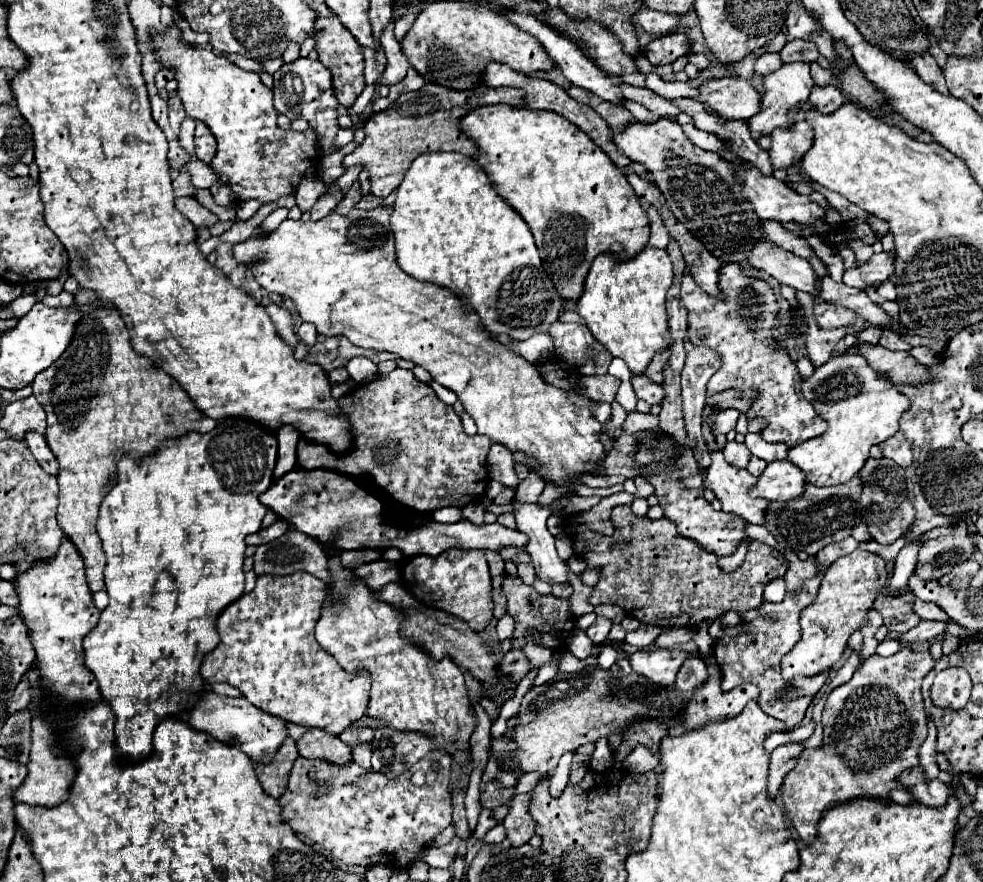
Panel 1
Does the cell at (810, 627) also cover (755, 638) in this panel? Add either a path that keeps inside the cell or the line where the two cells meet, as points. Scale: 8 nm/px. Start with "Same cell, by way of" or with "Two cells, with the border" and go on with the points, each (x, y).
Two cells, with the border (781, 661), (783, 655), (791, 651), (799, 642), (799, 639), (801, 639), (800, 614), (804, 608), (807, 608), (807, 605), (810, 605), (815, 600)

